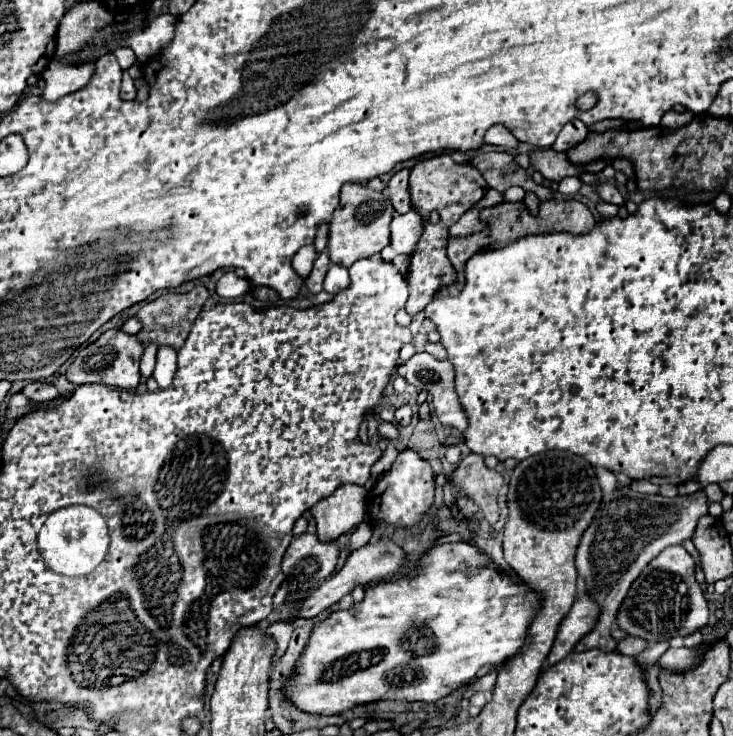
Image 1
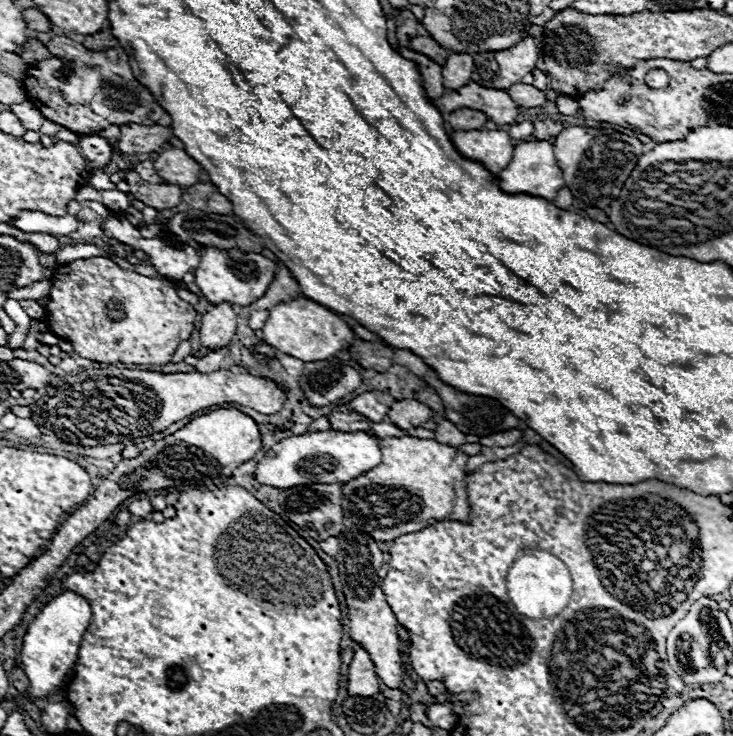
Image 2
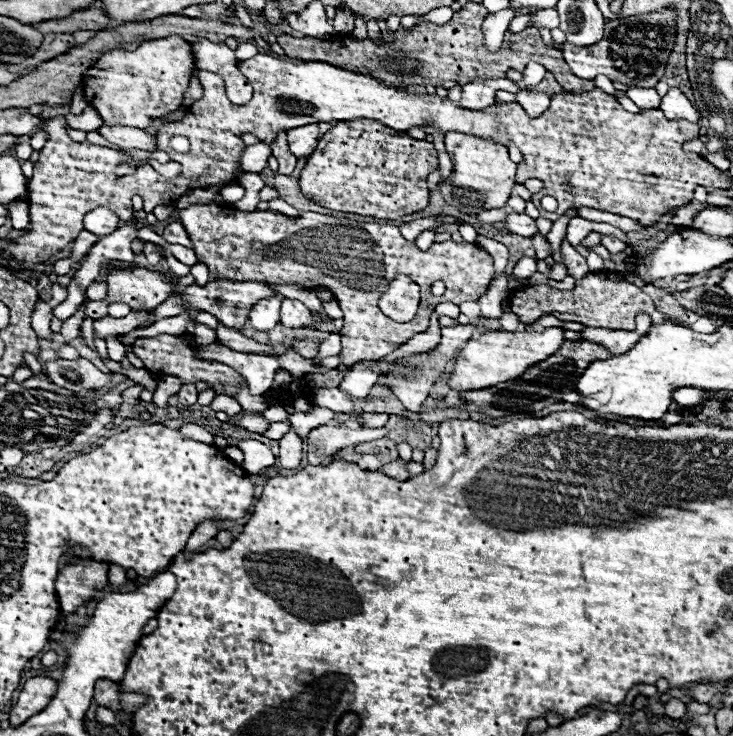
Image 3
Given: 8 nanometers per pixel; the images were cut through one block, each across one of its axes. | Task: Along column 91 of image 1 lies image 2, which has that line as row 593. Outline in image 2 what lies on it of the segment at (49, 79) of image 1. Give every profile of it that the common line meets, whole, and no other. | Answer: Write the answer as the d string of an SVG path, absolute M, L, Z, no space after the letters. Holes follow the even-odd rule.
M64 592L56 598L52 598L44 610L34 618L34 622L28 626L28 632L24 636L22 644L22 670L28 676L28 702L48 700L52 692L64 688L64 680L70 672L70 668L78 660L80 642L86 632L86 628L92 622L92 608L90 602L76 594L76 592Z

